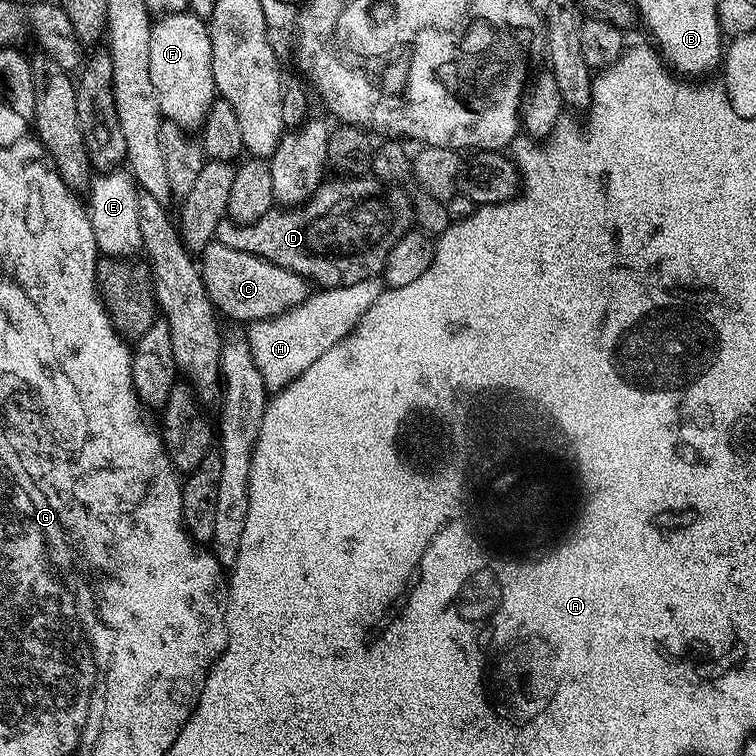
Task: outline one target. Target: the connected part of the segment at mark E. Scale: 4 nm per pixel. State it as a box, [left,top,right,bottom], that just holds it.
[86,170,144,257]

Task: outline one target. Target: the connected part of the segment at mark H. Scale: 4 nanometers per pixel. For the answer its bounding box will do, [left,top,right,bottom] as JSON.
[247,279,382,390]

